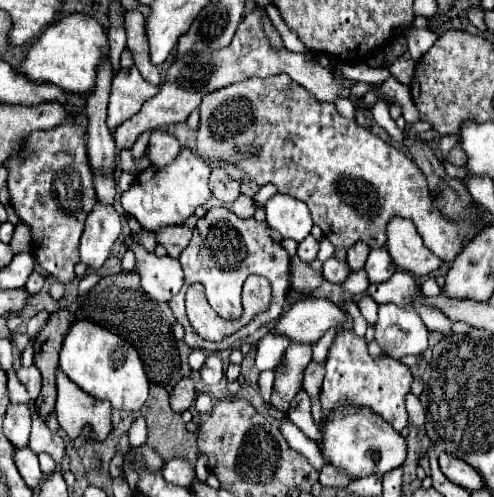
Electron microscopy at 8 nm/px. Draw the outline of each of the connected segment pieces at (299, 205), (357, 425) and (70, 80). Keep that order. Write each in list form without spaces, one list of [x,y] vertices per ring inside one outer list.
[[[274,194],[266,202],[264,210],[268,226],[276,228],[284,238],[302,242],[310,234],[312,216],[302,200],[296,200],[288,194]]]
[[[338,408],[322,426],[322,454],[332,466],[348,470],[354,478],[364,478],[370,474],[382,476],[404,464],[406,440],[370,410]]]
[[[80,12],[68,14],[58,22],[50,24],[42,32],[42,36],[30,46],[28,54],[22,58],[20,66],[16,66],[14,70],[30,78],[30,82],[34,84],[50,82],[68,92],[88,94],[96,80],[96,64],[102,56],[100,48],[106,44],[108,44],[108,32],[104,26],[98,24],[98,20]]]

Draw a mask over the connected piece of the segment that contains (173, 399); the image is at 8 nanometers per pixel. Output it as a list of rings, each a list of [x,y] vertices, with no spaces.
[[[182,378],[174,390],[170,392],[170,406],[176,412],[184,412],[190,408],[190,404],[194,402],[196,392],[194,392],[194,380],[192,378]]]

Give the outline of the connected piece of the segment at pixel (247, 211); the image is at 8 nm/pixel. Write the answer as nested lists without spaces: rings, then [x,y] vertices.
[[[242,194],[234,204],[230,204],[228,208],[230,208],[238,218],[252,218],[252,216],[254,216],[254,210],[256,210],[252,198],[248,198],[248,196],[244,196],[244,194]]]

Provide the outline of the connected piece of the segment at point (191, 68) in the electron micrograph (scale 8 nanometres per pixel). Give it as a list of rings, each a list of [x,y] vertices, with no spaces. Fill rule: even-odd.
[[[256,6],[250,14],[246,14],[232,38],[232,42],[226,48],[220,50],[202,50],[202,52],[188,52],[184,56],[174,56],[170,68],[166,70],[166,78],[162,82],[162,88],[158,96],[144,102],[142,110],[132,116],[130,120],[122,122],[114,132],[116,142],[116,154],[124,148],[132,148],[132,144],[138,140],[138,136],[152,128],[162,128],[168,124],[186,122],[188,114],[200,106],[204,94],[216,92],[224,86],[248,80],[248,78],[266,78],[272,74],[288,74],[298,86],[306,88],[310,96],[314,96],[318,102],[332,102],[336,104],[338,98],[350,98],[352,82],[350,80],[336,80],[334,72],[330,68],[320,66],[318,62],[310,62],[304,58],[304,54],[288,52],[286,48],[274,48],[270,40],[264,34],[262,28],[262,12]]]

